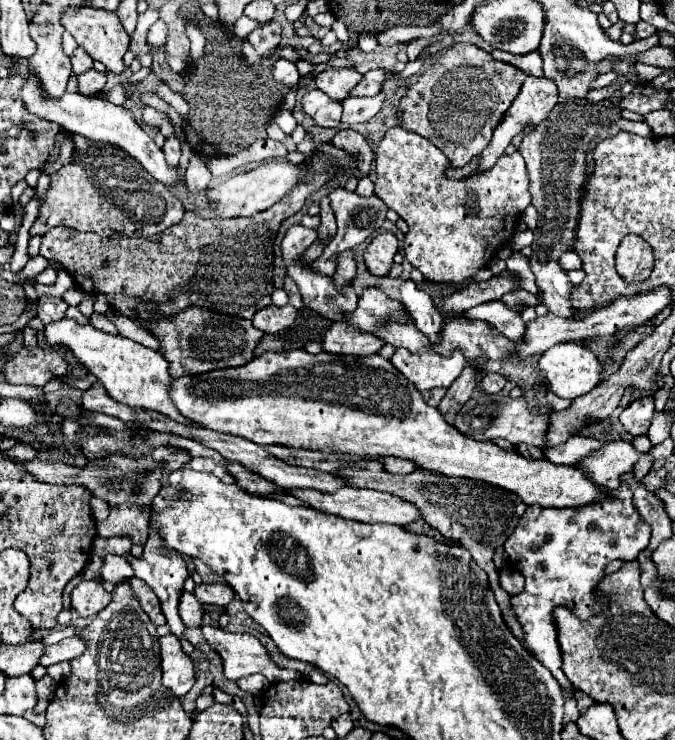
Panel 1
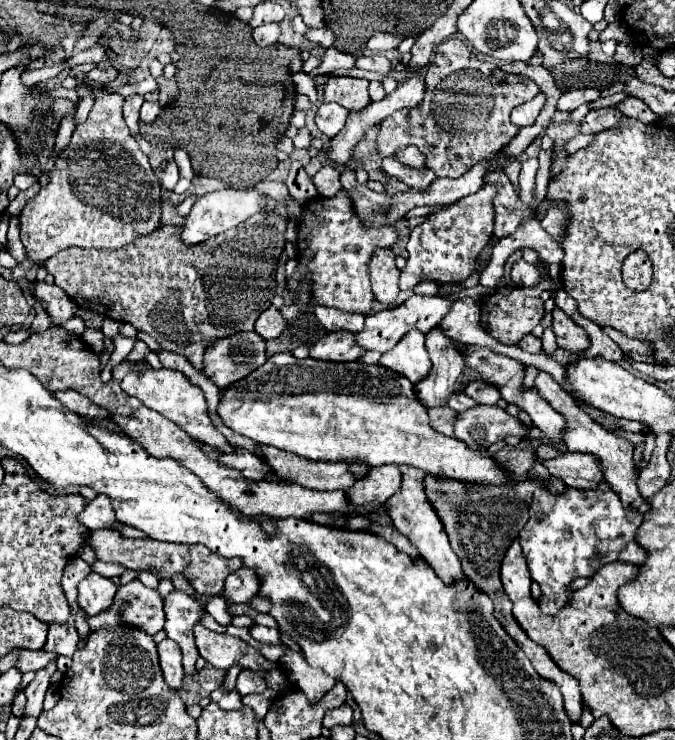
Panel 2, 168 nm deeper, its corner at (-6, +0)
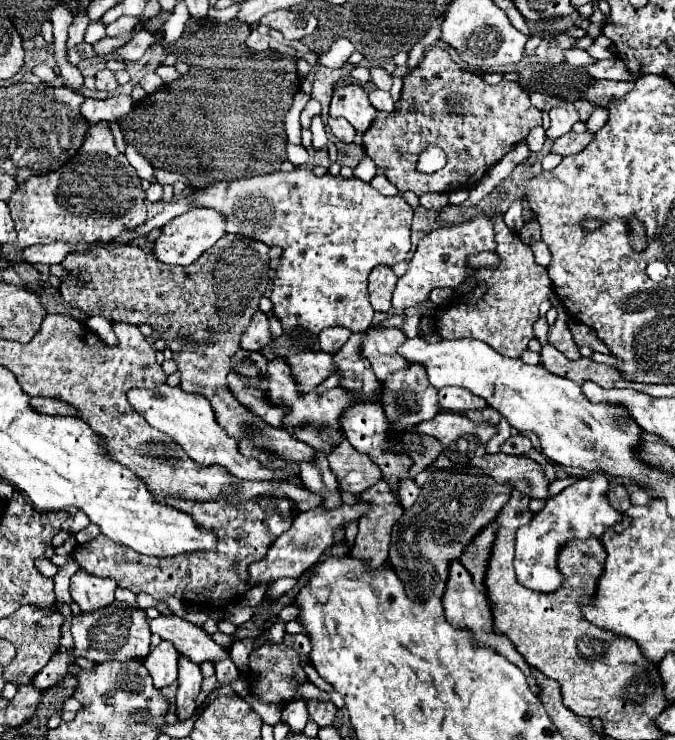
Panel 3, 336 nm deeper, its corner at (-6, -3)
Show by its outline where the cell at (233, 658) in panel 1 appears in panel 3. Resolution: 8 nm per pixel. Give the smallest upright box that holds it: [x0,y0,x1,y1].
[148,615,230,663]

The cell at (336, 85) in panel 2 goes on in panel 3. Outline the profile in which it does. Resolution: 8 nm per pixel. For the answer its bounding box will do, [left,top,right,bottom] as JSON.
[330,85,376,131]

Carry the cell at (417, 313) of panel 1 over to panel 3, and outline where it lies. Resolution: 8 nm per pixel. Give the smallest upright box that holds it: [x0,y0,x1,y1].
[382,365,442,427]

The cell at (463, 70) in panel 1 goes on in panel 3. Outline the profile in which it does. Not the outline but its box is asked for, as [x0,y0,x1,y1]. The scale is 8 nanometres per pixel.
[364,47,542,197]

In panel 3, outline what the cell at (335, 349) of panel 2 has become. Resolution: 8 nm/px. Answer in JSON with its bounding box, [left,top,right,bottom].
[286,351,336,391]

